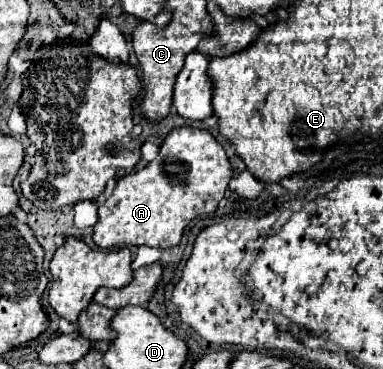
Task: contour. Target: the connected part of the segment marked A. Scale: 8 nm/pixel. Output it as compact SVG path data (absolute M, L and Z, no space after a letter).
M178 127L166 137L158 157L148 167L118 179L110 199L98 207L100 219L94 225L94 243L102 249L116 245L176 247L192 219L218 209L232 175L234 167L224 147L208 131Z

